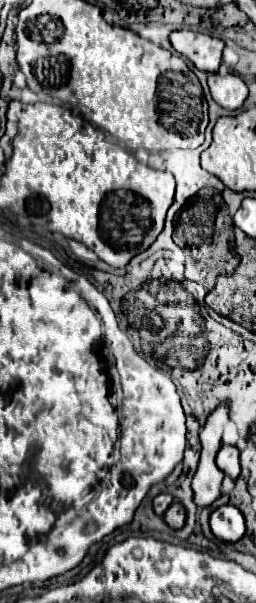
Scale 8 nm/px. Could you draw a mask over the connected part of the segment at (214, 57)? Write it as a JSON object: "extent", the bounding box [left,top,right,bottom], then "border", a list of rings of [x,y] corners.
{"extent":[174,30,224,72],"border":[[[176,30],[174,32],[174,50],[184,54],[198,70],[216,72],[222,60],[224,42],[208,34],[194,30]]]}

